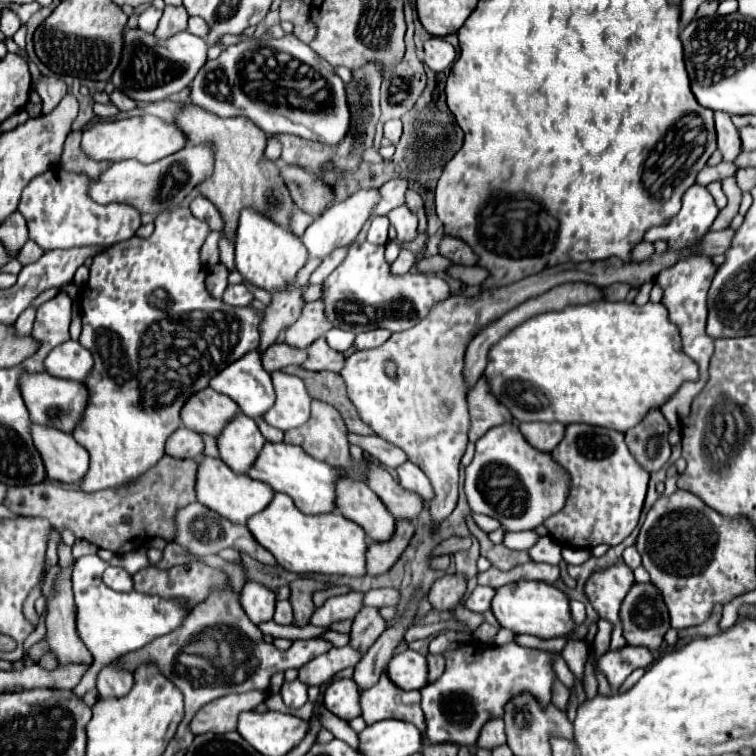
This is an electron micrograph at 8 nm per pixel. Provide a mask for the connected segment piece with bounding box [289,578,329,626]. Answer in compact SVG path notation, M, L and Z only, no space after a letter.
M299 578L289 584L289 588L291 588L289 602L293 606L293 616L295 616L293 624L295 626L305 626L309 622L311 614L315 612L313 592L323 590L325 586L329 586L329 582L317 582L313 578Z

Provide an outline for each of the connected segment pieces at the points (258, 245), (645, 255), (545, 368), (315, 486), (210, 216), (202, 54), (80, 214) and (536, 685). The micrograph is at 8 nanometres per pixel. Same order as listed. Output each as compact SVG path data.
M247 208L241 212L235 236L235 268L241 272L245 282L267 292L281 292L295 282L297 272L305 266L305 262L307 248L291 230L277 226L275 222L257 214L255 210Z
M642 241L633 248L631 255L634 261L639 262L648 259L654 252L655 248L652 243Z
M591 302L591 304L569 306L569 308L561 310L561 312L539 314L535 318L529 318L527 322L523 322L515 330L511 330L503 340L499 340L489 350L489 364L487 364L485 376L487 376L489 384L491 384L491 392L497 396L497 400L501 404L505 404L511 410L513 418L517 418L519 422L561 422L561 424L585 422L585 424L591 424L591 426L603 426L603 428L611 428L611 430L617 430L617 432L627 432L629 428L637 426L641 422L641 418L647 416L649 410L655 410L661 404L665 404L683 382L699 380L699 368L683 352L679 328L669 320L667 310L663 306L651 304L651 302L647 302L645 306L637 306L633 302L631 304L629 302Z
M265 442L265 446L261 448L257 460L253 462L253 466L247 472L251 478L261 480L265 484L269 484L275 492L283 492L289 498L293 498L295 506L303 512L303 514L323 514L323 512L333 512L335 510L335 484L339 478L353 478L353 480L363 480L363 476L345 470L345 468L333 467L325 462L313 460L311 456L305 456L303 450L299 446L291 446L291 444L273 444L273 442Z
M203 196L195 198L195 200L191 202L191 212L193 212L199 220L207 222L213 232L215 232L215 230L217 230L217 232L223 230L223 220L221 220L217 208L215 208L207 198L203 198Z
M125 30L125 48L117 70L111 76L111 82L117 90L133 98L135 102L157 102L169 94L181 92L187 88L201 66L207 62L207 44L203 38L193 36L189 32L181 32L169 42L157 42L153 34L145 34L143 30Z
M53 168L33 178L21 194L19 212L27 220L29 238L43 250L69 250L79 246L111 246L129 240L141 226L141 214L129 204L97 204L87 188L91 178L87 174Z
M477 642L477 646L463 644L457 650L447 650L443 656L443 676L421 688L421 706L427 720L429 740L445 740L457 746L471 746L477 742L481 728L489 720L503 718L505 704L517 694L529 692L543 708L551 702L553 684L557 680L551 652L525 648L519 644L487 646Z

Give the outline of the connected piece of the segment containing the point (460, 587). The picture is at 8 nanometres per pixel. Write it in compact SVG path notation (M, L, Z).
M445 574L443 578L435 580L429 590L429 602L435 610L449 610L457 606L467 590L465 574Z

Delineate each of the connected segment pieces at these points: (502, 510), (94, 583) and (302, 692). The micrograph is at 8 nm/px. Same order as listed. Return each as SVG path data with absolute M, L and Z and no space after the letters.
M501 424L477 440L473 462L467 466L465 494L471 512L499 520L507 532L535 530L565 506L569 474L551 454L535 450L517 426Z
M83 556L75 560L73 568L73 592L75 592L75 622L77 632L87 650L93 654L93 664L89 672L97 674L107 662L115 662L121 656L143 648L151 640L169 634L183 622L185 602L183 600L163 600L157 596L147 596L141 592L115 592L105 586L102 574L108 563L99 556Z
M285 680L281 686L281 698L285 706L301 708L307 702L307 686L301 680L291 680L291 682Z

